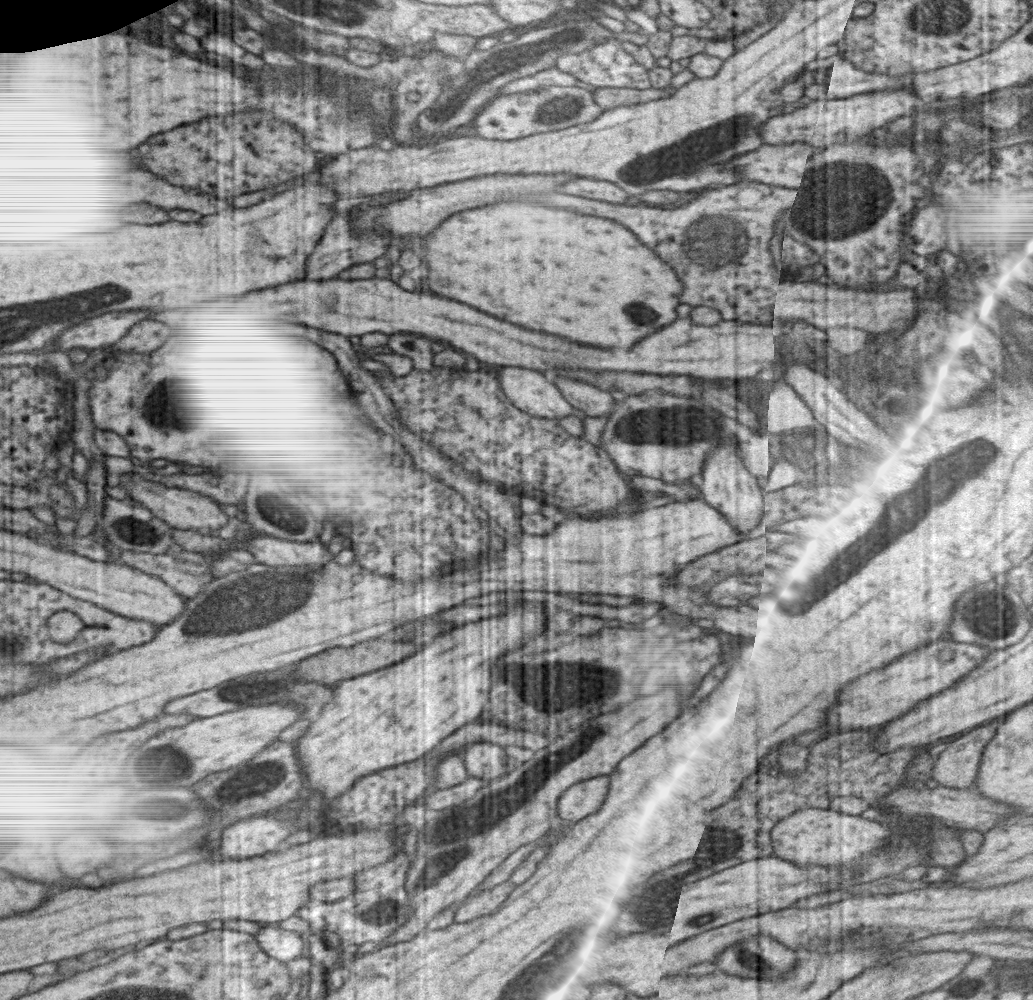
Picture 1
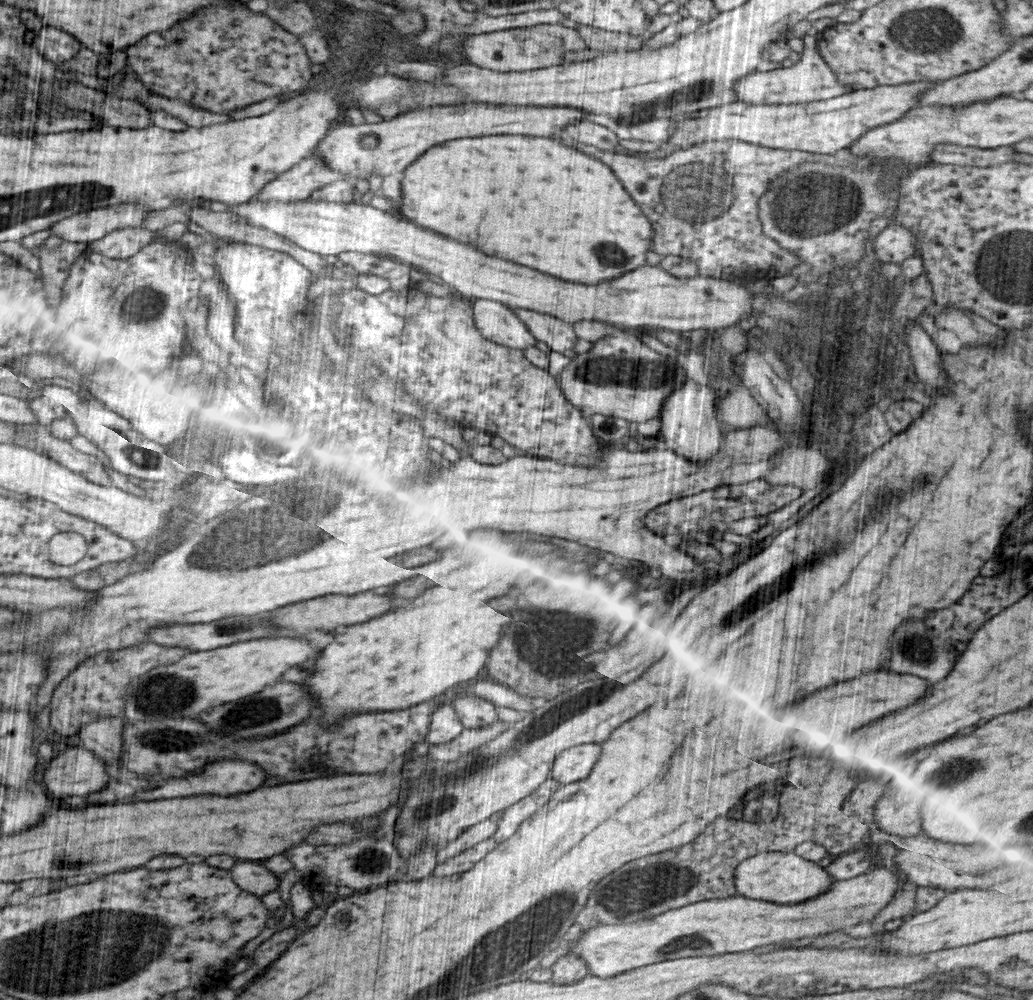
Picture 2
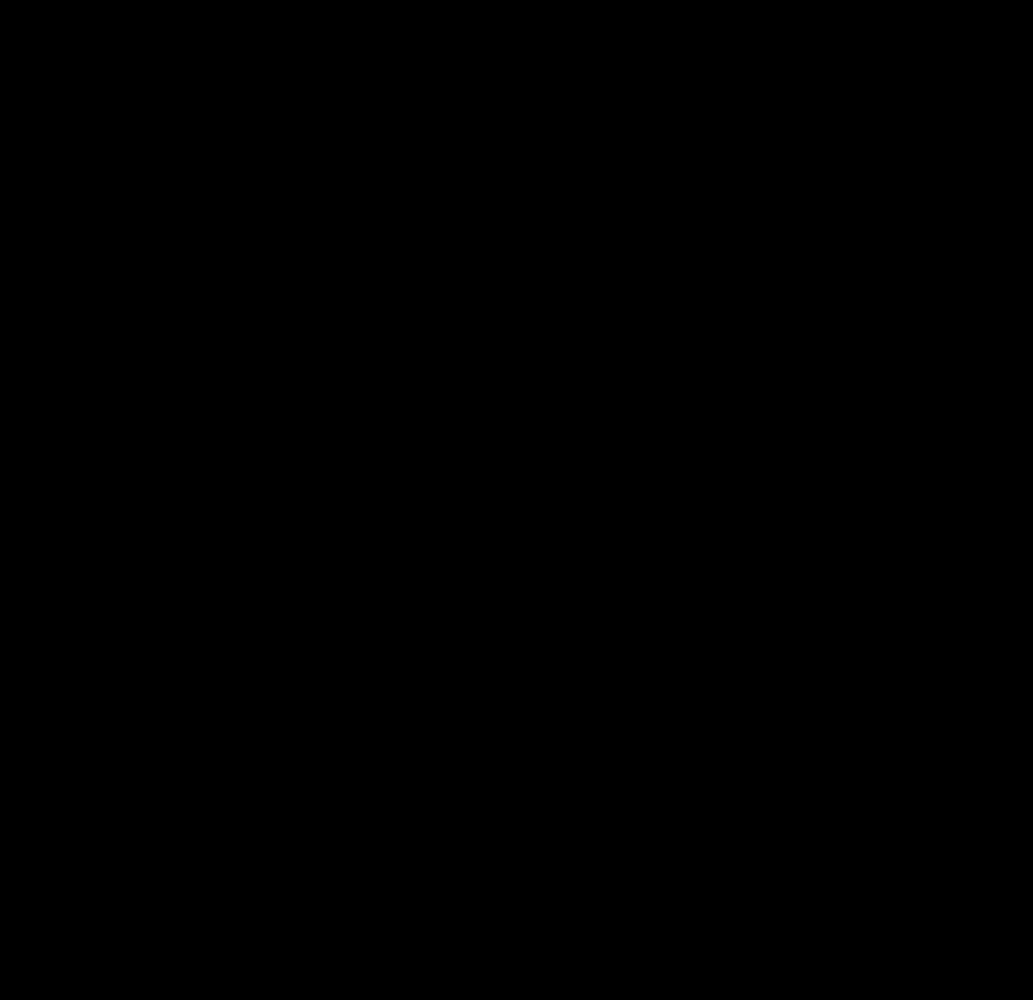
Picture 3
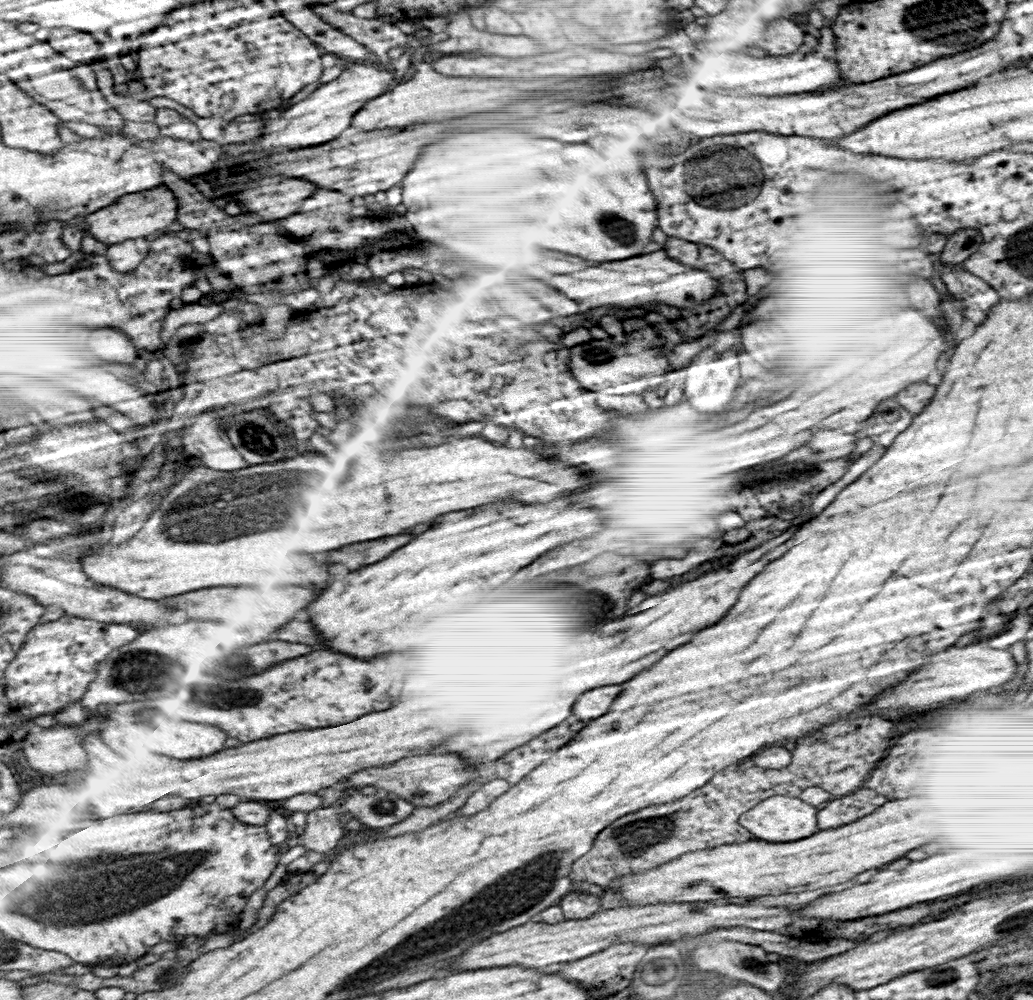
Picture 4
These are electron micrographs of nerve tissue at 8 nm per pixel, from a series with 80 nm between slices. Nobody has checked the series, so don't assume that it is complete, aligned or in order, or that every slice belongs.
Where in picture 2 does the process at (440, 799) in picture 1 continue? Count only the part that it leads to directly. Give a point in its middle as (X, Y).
(470, 740)

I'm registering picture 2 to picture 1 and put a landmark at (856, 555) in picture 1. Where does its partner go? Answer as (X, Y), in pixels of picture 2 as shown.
(788, 576)

